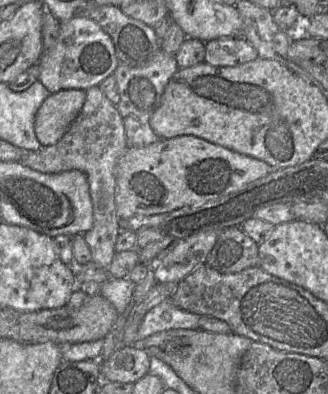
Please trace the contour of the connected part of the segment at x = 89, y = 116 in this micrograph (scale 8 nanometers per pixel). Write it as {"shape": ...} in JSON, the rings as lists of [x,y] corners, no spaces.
{"shape":[[[94,86],[86,90],[84,105],[64,136],[54,145],[26,152],[19,161],[42,173],[78,170],[86,175],[93,207],[93,226],[83,236],[89,246],[92,262],[105,269],[108,269],[116,254],[115,242],[121,231],[115,203],[115,168],[126,149],[124,125],[116,105],[106,98],[99,86]]]}

